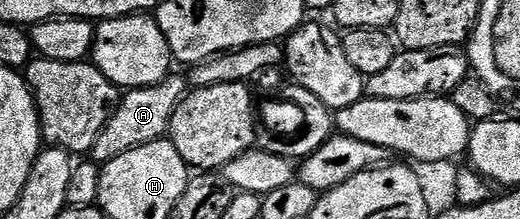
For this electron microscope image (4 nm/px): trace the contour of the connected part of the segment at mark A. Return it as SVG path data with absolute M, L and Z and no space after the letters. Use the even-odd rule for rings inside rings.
M172 72L165 80L161 80L161 84L126 91L120 97L119 106L113 111L109 121L101 128L90 152L90 161L102 164L133 148L141 148L141 144L153 144L166 139L171 129L173 112L188 90L186 77L182 73Z

